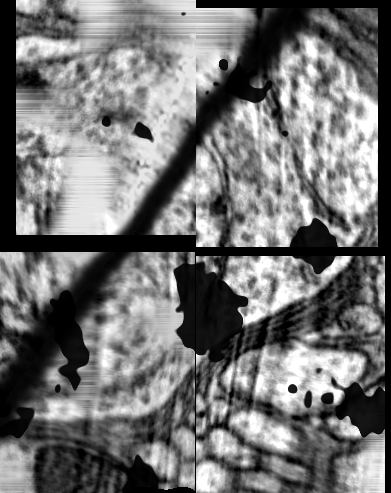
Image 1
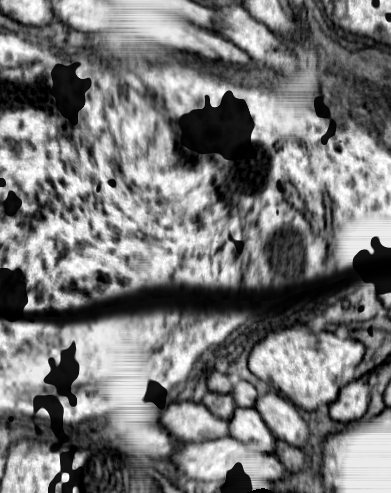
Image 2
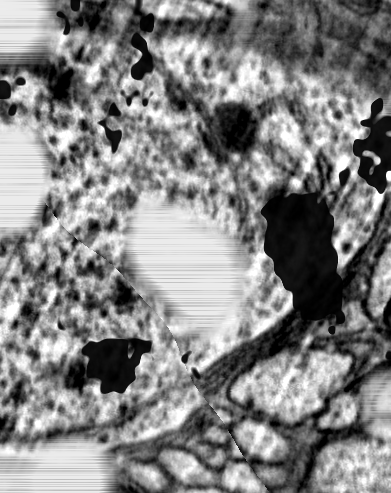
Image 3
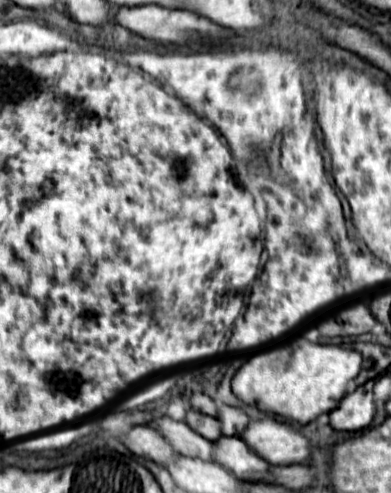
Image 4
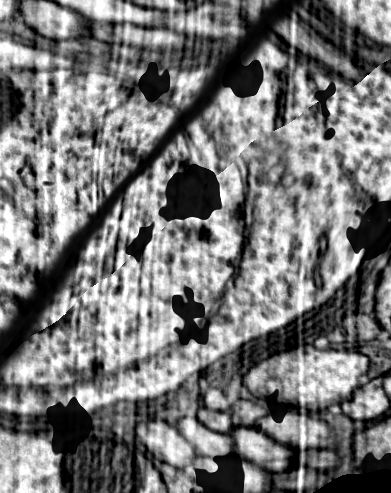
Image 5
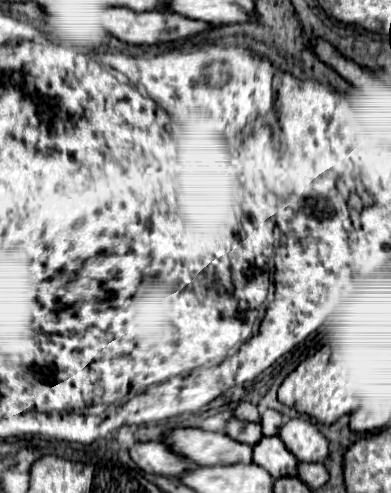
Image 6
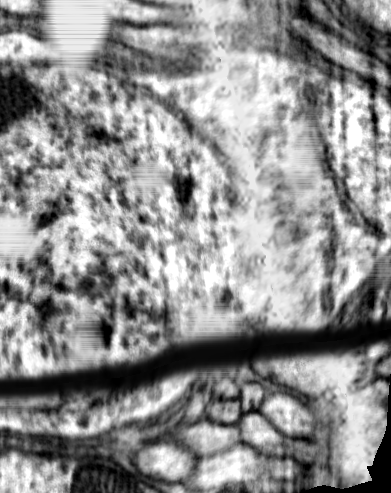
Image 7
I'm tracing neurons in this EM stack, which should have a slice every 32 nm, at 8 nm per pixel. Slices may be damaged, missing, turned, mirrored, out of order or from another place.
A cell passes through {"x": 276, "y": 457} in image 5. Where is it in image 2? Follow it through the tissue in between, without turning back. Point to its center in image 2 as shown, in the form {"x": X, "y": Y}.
{"x": 248, "y": 427}

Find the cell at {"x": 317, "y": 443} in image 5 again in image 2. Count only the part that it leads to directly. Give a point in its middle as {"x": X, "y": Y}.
{"x": 282, "y": 419}

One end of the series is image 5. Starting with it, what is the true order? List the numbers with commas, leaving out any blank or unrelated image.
5, 1, 7, 4, 6, 3, 2

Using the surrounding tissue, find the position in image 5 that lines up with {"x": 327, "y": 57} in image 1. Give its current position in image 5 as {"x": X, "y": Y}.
{"x": 376, "y": 77}

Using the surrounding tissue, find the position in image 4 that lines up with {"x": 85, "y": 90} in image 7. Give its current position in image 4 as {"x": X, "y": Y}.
{"x": 84, "y": 75}

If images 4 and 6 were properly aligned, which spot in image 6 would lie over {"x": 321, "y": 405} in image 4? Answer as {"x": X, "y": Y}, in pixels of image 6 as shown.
{"x": 345, "y": 406}

